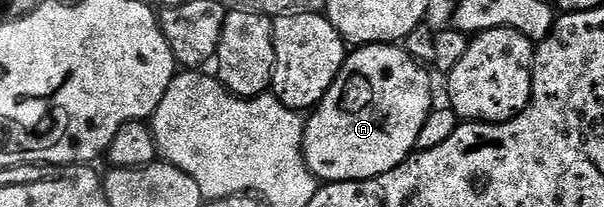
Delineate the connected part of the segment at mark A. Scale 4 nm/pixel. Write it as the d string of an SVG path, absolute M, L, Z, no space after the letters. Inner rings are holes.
M365 44L357 47L355 50L349 51L345 55L342 70L338 70L338 78L334 78L330 90L326 90L326 94L321 98L319 104L311 109L309 116L312 117L307 117L304 126L302 155L304 161L308 163L308 169L313 172L317 181L337 184L343 180L369 180L370 178L378 178L382 174L386 174L390 170L397 168L403 160L407 160L413 152L417 151L418 130L422 130L422 122L426 122L426 118L434 107L434 101L432 101L432 80L428 77L428 71L429 69L425 65L418 63L408 52L404 51L403 47L395 44Z

